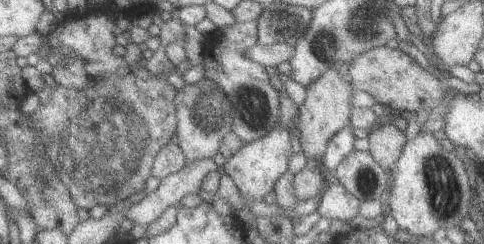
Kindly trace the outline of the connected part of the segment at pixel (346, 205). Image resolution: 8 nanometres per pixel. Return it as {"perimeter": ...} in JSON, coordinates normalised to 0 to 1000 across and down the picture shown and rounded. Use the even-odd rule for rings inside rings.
{"perimeter":[[[678,754],[655,807],[651,865],[659,889],[700,898],[719,914],[727,889],[740,877],[746,820],[723,799],[702,754]]]}

